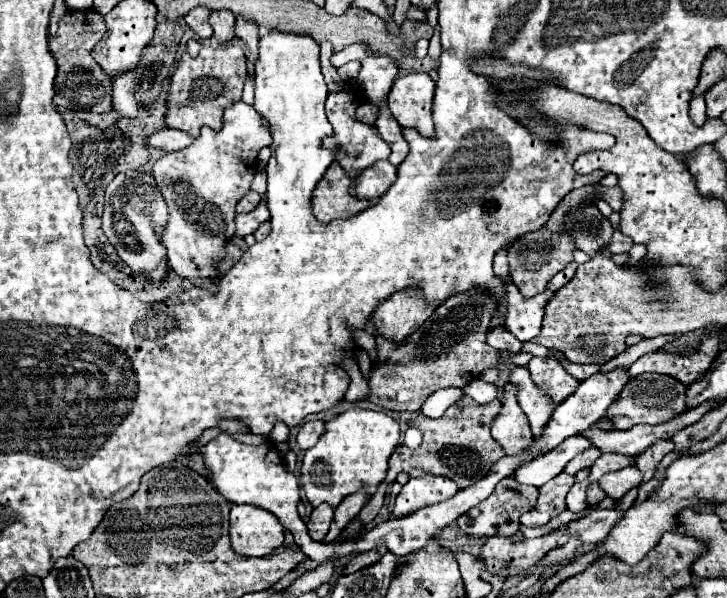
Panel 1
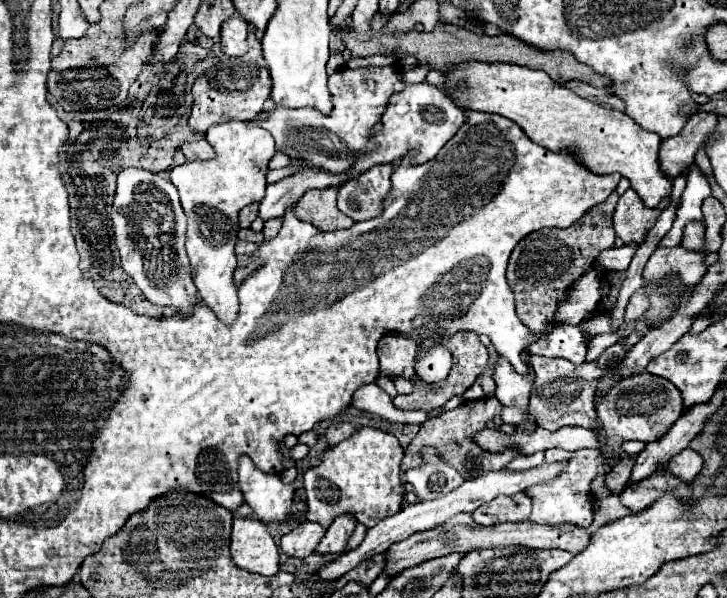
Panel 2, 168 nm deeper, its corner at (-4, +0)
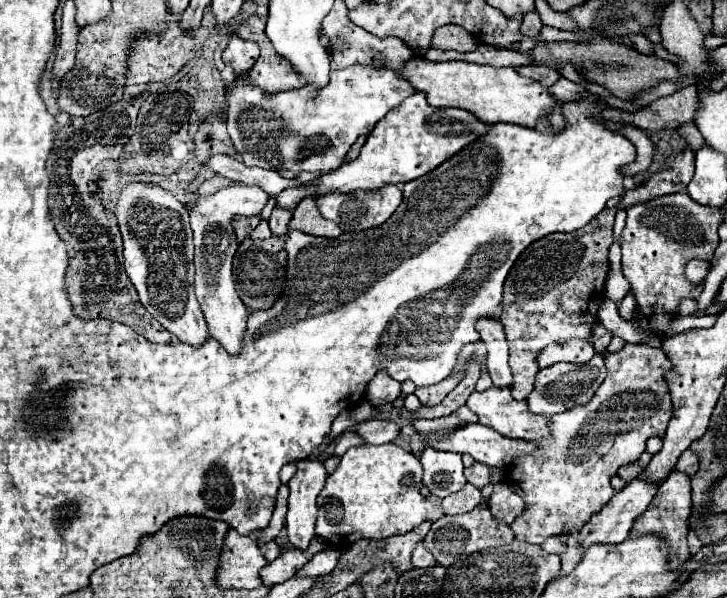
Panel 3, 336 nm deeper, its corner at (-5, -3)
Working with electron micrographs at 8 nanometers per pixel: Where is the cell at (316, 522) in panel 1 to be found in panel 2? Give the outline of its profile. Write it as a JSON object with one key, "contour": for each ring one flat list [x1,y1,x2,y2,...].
{"contour":[[304,521,302,525,298,525,296,529,292,529,288,535,284,535,280,539,280,549,288,557,306,559,308,555,314,553,316,545,324,537,324,533,326,533,326,529,322,525,312,523,312,521]]}

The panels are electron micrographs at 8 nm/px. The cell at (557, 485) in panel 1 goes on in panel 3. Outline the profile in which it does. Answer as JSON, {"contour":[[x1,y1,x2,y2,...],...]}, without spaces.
{"contour":[[625,344,621,352,605,354,605,366,607,378,591,402,585,404,585,408,571,408,569,412,561,412,561,416,553,416,549,424,545,424,541,416,531,414,525,400,515,400,509,388,491,386,485,392,473,392,469,396,467,406,479,416,481,424,487,424,507,438,537,440,537,444,541,444,539,452,513,460,513,464,505,468,505,482,525,500,525,512,511,524,517,540,541,544,541,540,551,534,579,532,613,496,611,478,617,470,639,460,651,436,665,436,673,404,663,380,669,362,661,348]]}

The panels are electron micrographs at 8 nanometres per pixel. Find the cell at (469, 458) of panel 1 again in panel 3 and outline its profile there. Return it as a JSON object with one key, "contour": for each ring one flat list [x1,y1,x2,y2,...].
{"contour":[[475,462,473,466,465,468,465,478,467,478,467,482,471,482,473,486,483,488,483,486,487,486,487,484,491,482,491,472,493,472,491,466,485,466,485,464,481,464,481,462]]}

